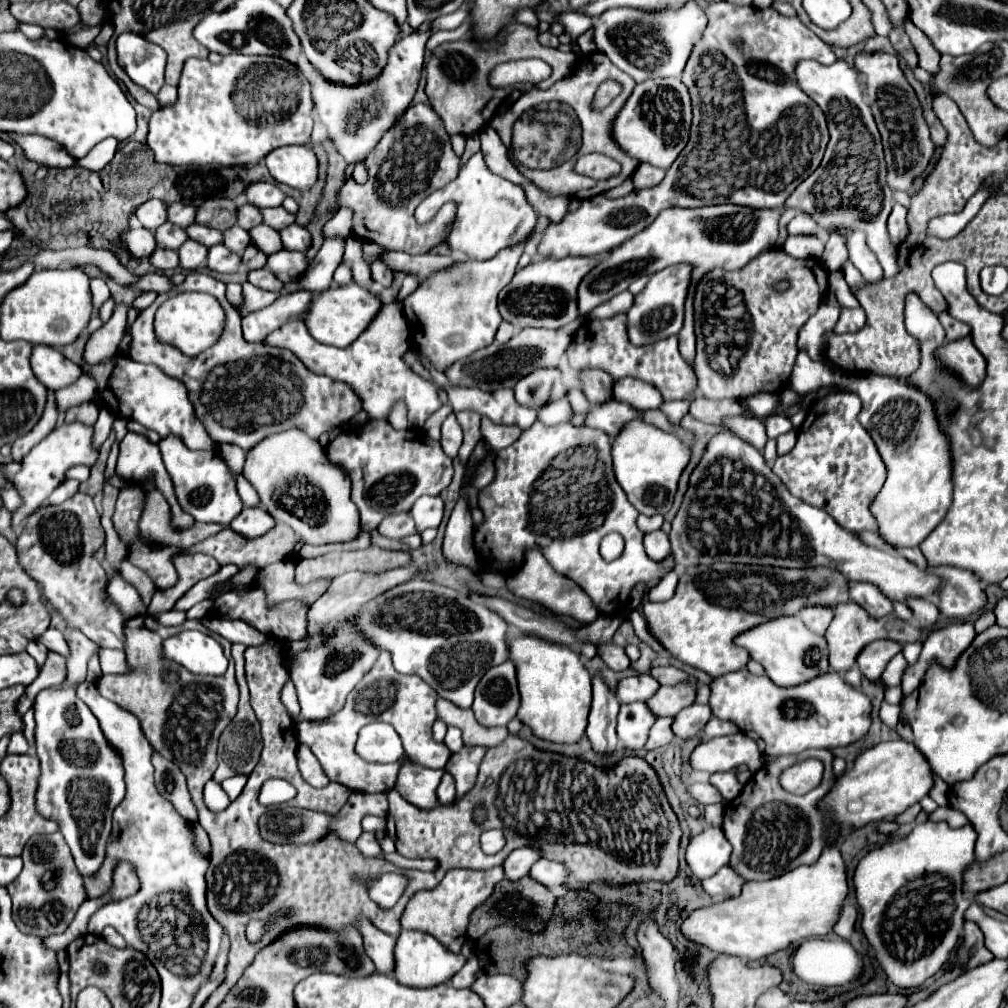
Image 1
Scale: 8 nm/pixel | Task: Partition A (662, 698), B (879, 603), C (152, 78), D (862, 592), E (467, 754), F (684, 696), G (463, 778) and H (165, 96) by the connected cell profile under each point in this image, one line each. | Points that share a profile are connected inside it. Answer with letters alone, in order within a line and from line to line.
A F
B D
C
E G
H

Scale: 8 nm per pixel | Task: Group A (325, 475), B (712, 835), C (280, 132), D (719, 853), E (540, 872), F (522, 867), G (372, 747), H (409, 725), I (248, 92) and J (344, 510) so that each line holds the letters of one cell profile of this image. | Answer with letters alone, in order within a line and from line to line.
A J
B D
C I
E
F
G
H

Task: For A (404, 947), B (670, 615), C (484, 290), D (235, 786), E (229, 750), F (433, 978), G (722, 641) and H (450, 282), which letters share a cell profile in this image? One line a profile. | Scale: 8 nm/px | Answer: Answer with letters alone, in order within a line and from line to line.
A F
B G
C H
D
E

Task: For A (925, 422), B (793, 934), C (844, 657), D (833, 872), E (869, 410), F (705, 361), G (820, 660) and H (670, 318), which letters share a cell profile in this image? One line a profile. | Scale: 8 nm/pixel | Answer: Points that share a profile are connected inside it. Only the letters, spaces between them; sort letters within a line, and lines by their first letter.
A E
B D
C
F
G
H

